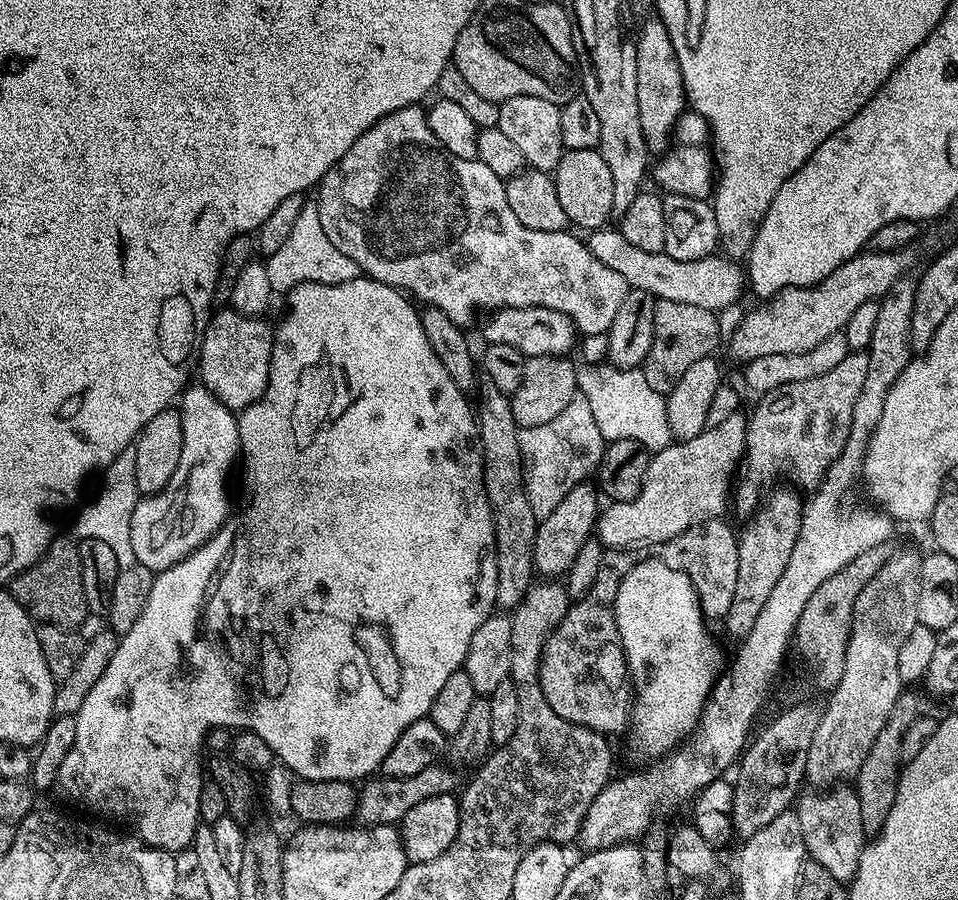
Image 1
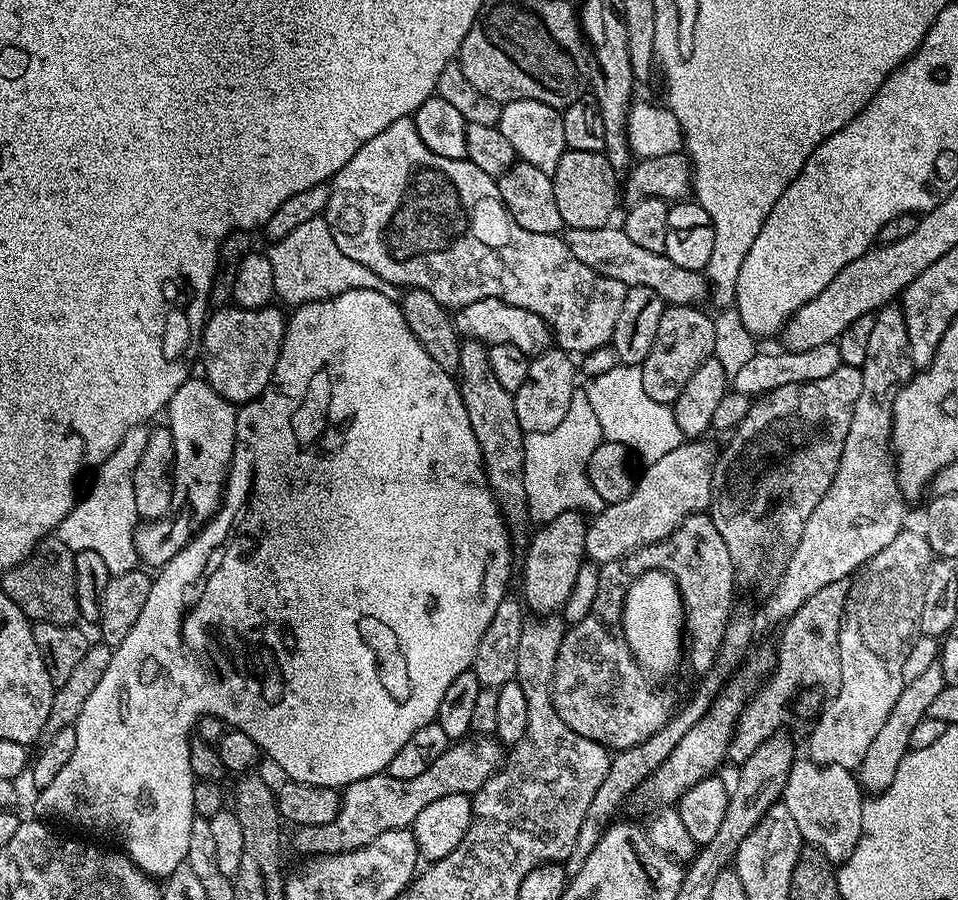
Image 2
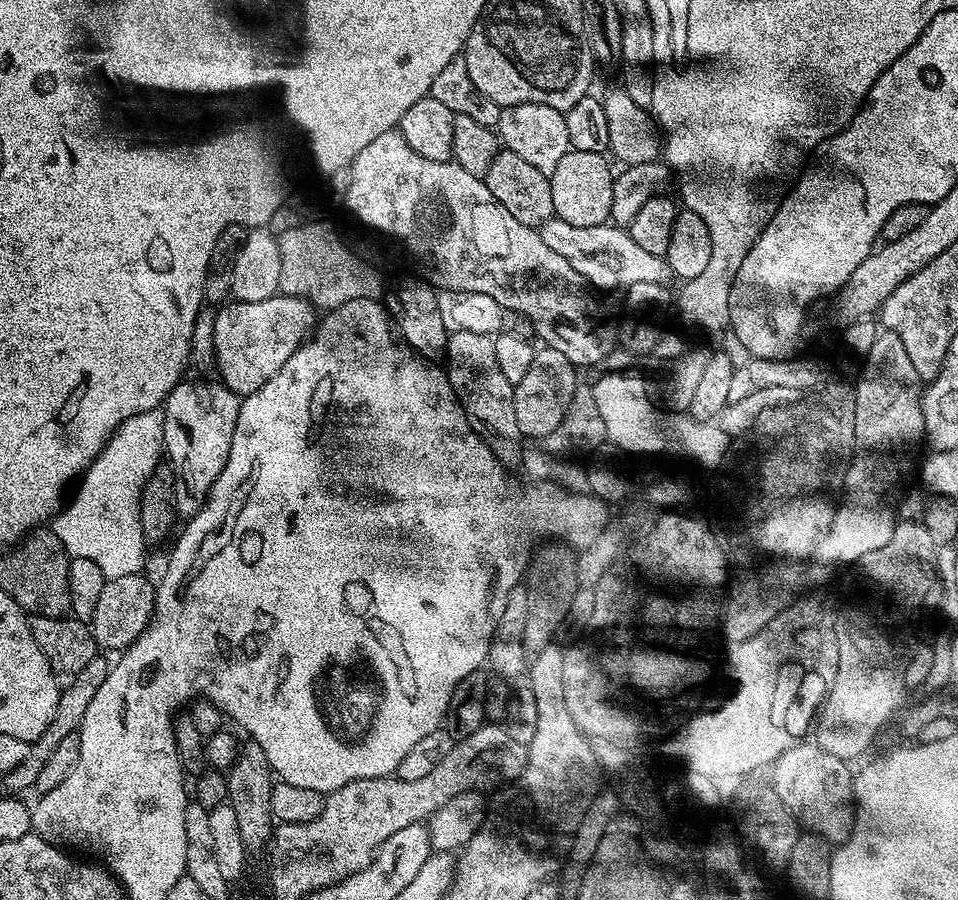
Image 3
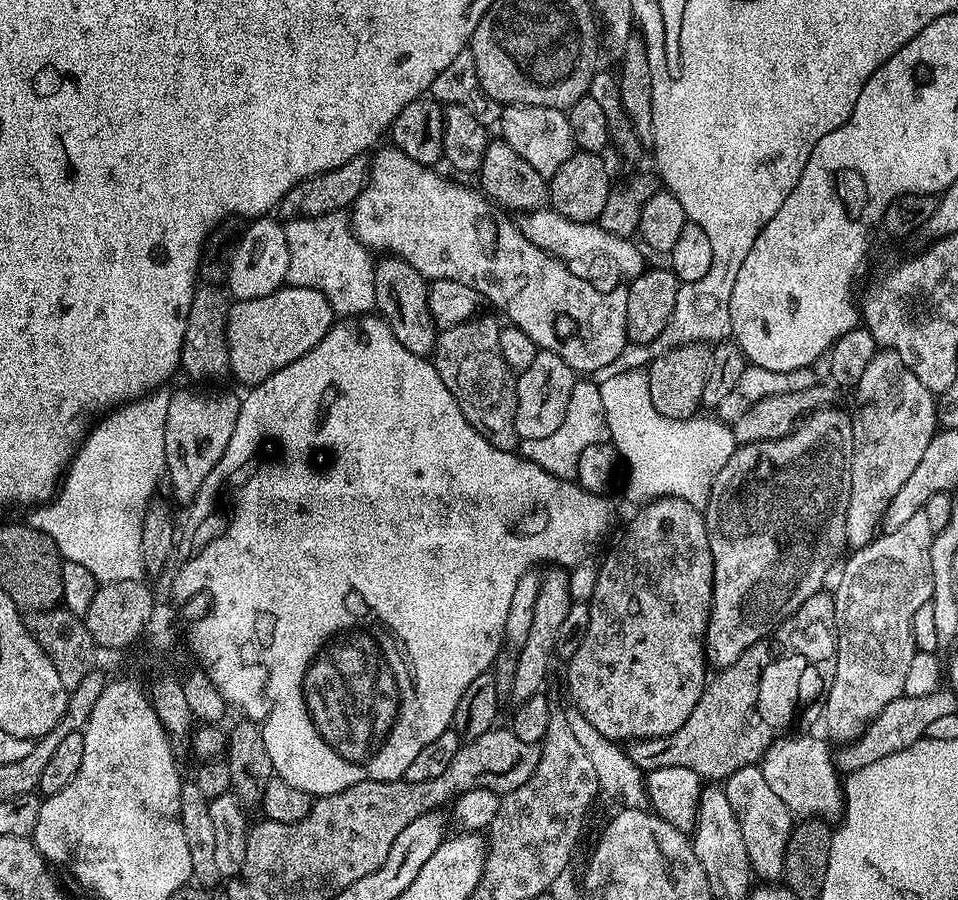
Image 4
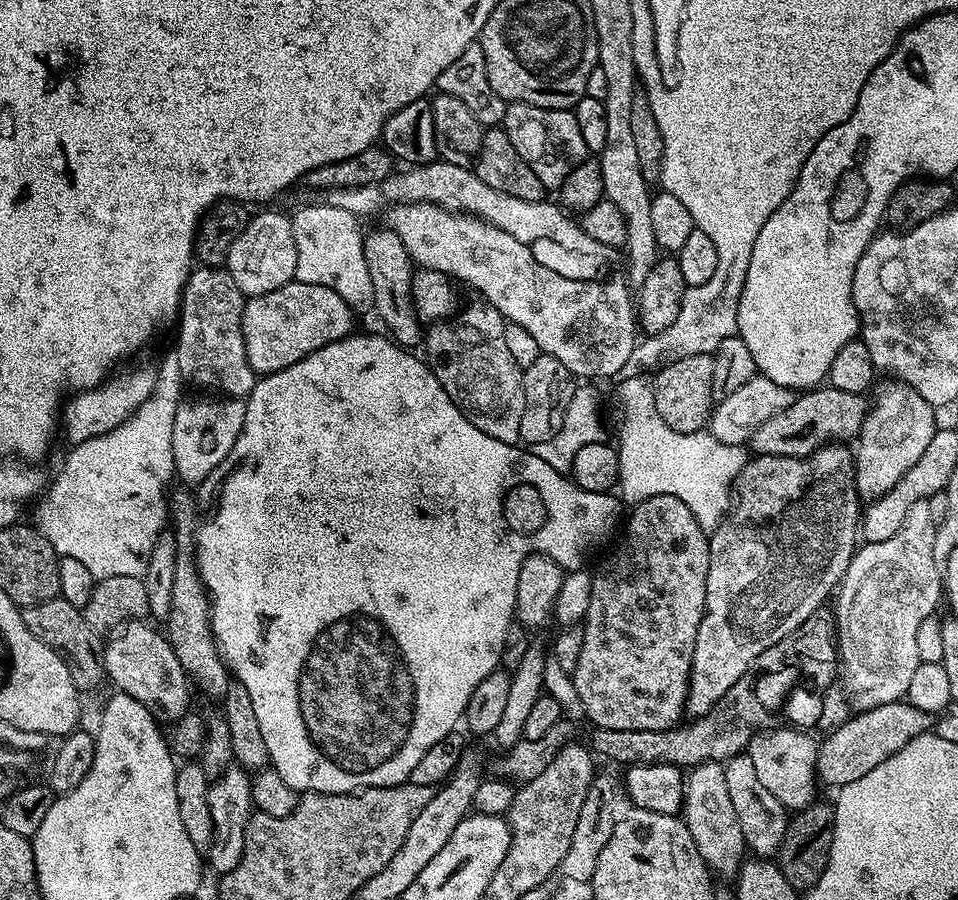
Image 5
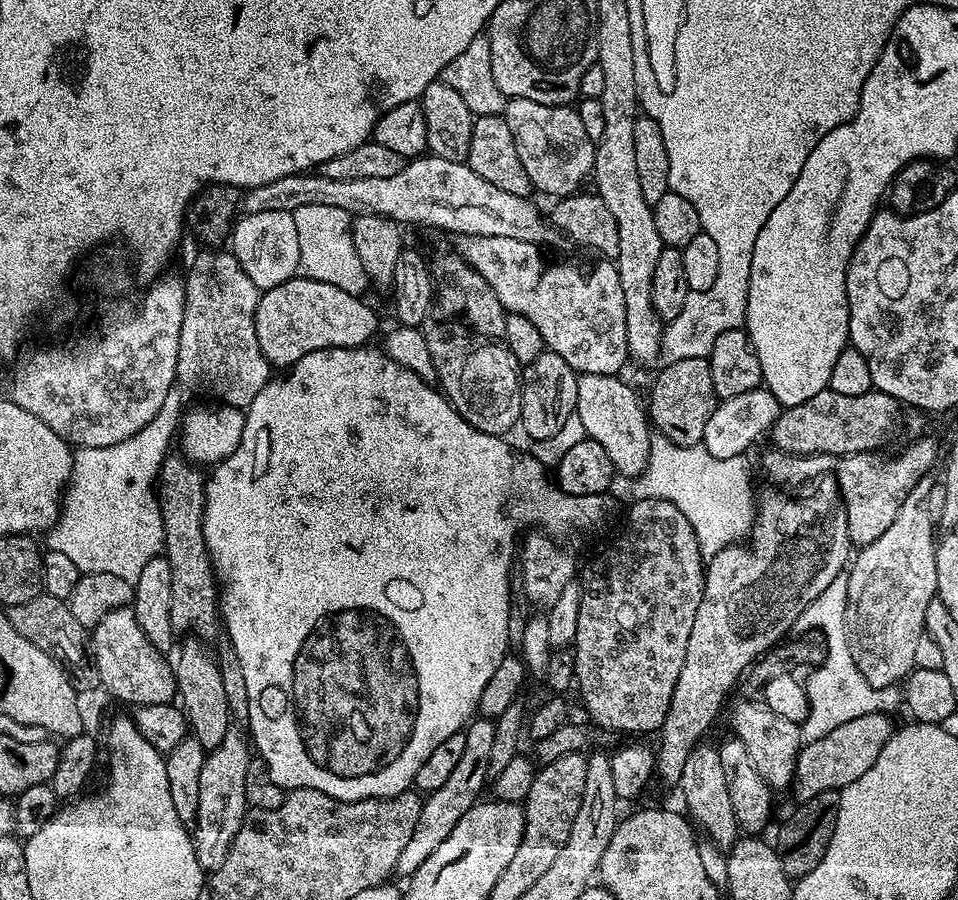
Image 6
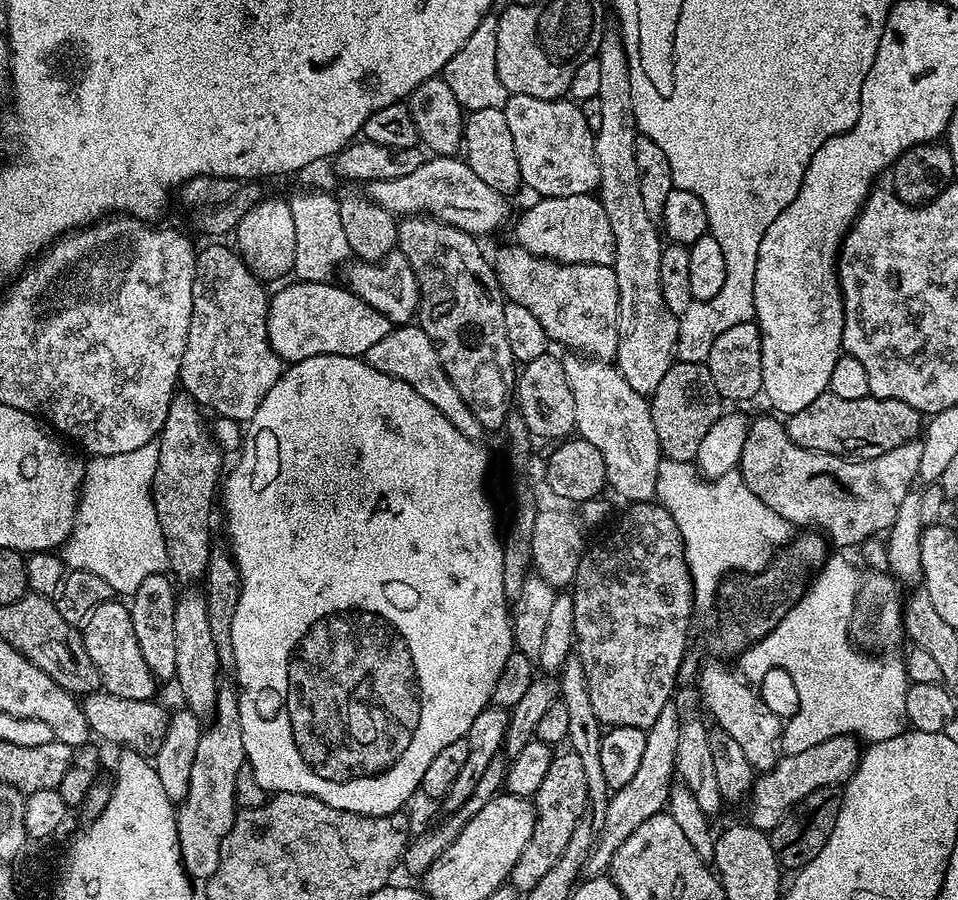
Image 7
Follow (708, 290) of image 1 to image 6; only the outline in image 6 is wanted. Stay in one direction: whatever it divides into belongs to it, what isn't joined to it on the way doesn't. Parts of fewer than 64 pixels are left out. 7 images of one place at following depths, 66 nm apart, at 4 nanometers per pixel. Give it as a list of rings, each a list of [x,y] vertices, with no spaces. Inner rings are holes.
[[[425,154],[409,159],[404,168],[390,178],[349,178],[347,182],[338,182],[334,178],[302,172],[276,178],[266,186],[247,189],[240,197],[239,211],[249,216],[266,210],[293,213],[302,206],[336,206],[353,217],[384,216],[401,226],[429,224],[446,232],[460,232],[461,237],[518,238],[537,246],[558,243],[562,240],[561,233],[545,217],[544,220],[540,217],[532,202],[527,196],[509,194],[486,182],[486,178],[470,170],[467,162],[450,162]]]

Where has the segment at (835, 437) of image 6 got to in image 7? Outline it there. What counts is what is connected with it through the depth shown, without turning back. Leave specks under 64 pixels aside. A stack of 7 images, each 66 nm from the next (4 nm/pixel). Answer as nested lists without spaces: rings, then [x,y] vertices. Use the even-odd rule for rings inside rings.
[[[826,391],[810,406],[787,417],[786,427],[792,441],[806,450],[869,460],[917,439],[922,432],[922,413],[906,402],[878,400],[871,394],[866,398],[838,398],[838,394]]]

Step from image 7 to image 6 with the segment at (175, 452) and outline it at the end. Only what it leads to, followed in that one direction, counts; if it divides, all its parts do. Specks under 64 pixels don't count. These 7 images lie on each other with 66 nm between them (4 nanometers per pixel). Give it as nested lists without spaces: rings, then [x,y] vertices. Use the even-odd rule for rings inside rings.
[[[169,454],[164,459],[158,477],[158,503],[164,527],[163,555],[167,556],[174,578],[174,602],[170,602],[170,622],[173,629],[180,628],[205,642],[215,641],[218,635],[218,581],[208,554],[204,537],[204,485],[206,476],[197,465],[180,454]]]

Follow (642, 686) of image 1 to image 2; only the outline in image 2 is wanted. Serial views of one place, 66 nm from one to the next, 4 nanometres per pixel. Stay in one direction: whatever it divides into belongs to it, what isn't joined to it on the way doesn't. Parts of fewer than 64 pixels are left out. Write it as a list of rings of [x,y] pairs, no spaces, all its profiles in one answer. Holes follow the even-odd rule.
[[[642,572],[627,589],[622,623],[632,656],[649,673],[668,676],[679,666],[680,660],[682,664],[680,636],[682,640],[686,632],[686,617],[680,587],[667,572]]]

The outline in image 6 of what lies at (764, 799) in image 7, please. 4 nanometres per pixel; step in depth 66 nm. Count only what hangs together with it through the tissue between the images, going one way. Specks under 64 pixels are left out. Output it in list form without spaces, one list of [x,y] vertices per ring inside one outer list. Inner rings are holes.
[[[883,712],[864,714],[862,718],[850,718],[850,722],[842,722],[842,726],[830,730],[830,734],[822,734],[822,738],[809,740],[801,747],[796,756],[796,774],[790,785],[790,792],[796,795],[797,801],[814,798],[814,794],[823,792],[839,792],[841,788],[850,786],[882,754],[882,746],[890,739],[894,731],[893,717]]]

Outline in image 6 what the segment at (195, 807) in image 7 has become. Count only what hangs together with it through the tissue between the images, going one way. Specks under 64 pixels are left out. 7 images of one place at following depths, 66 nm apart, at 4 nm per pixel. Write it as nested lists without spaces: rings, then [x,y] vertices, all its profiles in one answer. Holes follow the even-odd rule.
[[[229,730],[220,745],[204,757],[202,778],[198,778],[198,814],[191,837],[198,862],[206,870],[218,869],[226,862],[230,846],[244,821],[244,813],[249,811],[246,798],[246,778],[250,775],[248,748],[250,752],[245,733],[243,736],[236,730]]]

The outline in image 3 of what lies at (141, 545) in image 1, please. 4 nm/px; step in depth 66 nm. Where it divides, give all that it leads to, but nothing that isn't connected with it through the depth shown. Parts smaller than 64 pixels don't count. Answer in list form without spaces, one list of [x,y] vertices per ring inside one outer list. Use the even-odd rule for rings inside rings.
[[[191,378],[181,380],[164,399],[164,452],[166,460],[172,463],[176,511],[181,517],[196,515],[201,504],[208,499],[208,492],[218,474],[222,474],[222,466],[226,466],[226,458],[230,454],[240,402],[241,397],[233,394],[224,384],[207,384],[204,380]]]

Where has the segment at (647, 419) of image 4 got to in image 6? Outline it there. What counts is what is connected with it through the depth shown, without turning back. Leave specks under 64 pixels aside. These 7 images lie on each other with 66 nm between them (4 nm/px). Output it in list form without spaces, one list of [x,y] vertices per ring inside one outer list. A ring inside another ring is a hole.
[[[656,434],[652,437],[648,463],[635,477],[634,484],[640,494],[674,502],[674,506],[686,514],[686,522],[694,528],[694,538],[698,540],[701,555],[711,558],[728,545],[743,541],[751,533],[757,501],[754,492],[752,496],[748,459],[747,455],[714,458],[714,454],[702,446],[683,448]]]

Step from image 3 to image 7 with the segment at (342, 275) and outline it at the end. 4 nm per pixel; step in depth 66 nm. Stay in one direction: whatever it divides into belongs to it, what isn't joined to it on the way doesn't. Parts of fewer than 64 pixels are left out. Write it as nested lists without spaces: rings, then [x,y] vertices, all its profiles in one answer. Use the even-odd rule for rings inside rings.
[[[306,192],[291,197],[289,204],[295,234],[293,275],[299,281],[327,281],[338,264],[345,263],[351,255],[340,219],[339,201],[324,192]]]

